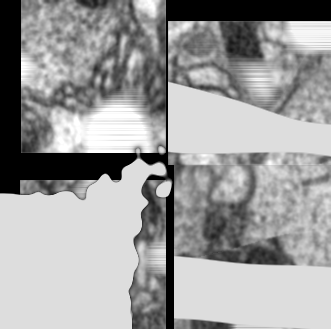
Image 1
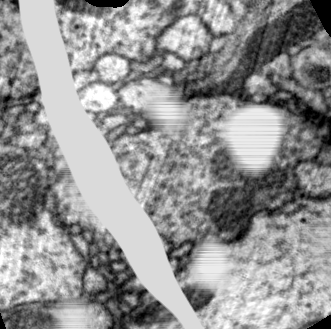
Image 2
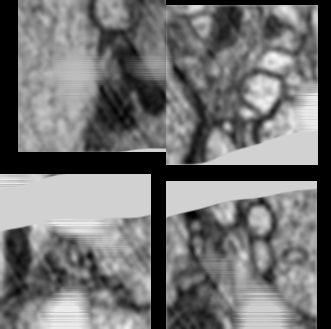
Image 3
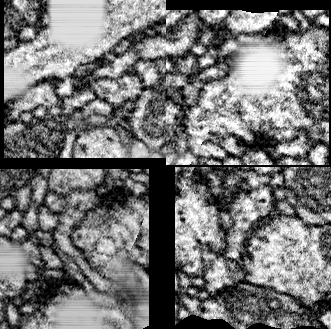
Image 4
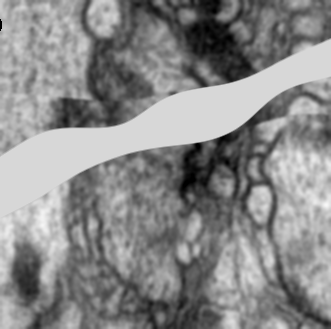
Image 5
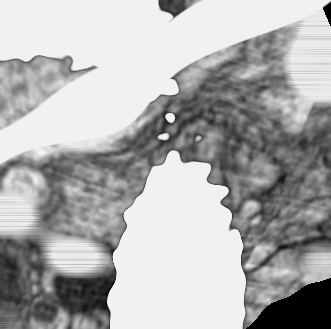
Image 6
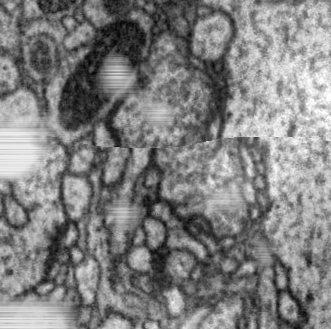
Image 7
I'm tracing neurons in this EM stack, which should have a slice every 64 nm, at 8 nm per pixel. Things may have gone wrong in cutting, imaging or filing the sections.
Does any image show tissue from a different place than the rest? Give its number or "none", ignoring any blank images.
4

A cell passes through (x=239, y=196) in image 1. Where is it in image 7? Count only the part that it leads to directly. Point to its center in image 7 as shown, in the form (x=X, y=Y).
(x=210, y=36)

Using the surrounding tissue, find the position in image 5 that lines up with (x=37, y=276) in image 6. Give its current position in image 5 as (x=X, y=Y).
(x=176, y=3)

